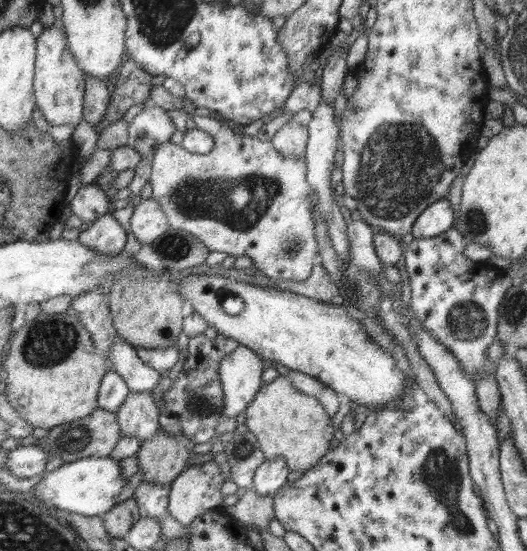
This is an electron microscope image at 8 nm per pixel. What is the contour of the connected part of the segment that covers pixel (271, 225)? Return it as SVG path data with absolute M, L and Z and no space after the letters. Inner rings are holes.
M223 124L213 139L211 151L206 154L191 153L170 141L161 143L155 150L148 182L152 185L152 198L162 207L169 226L194 235L205 244L208 251L250 257L253 269L263 271L273 280L305 281L319 260L315 223L311 213L316 199L306 178L305 159L285 157L270 141L262 141L257 136L243 132L232 132L231 128Z

